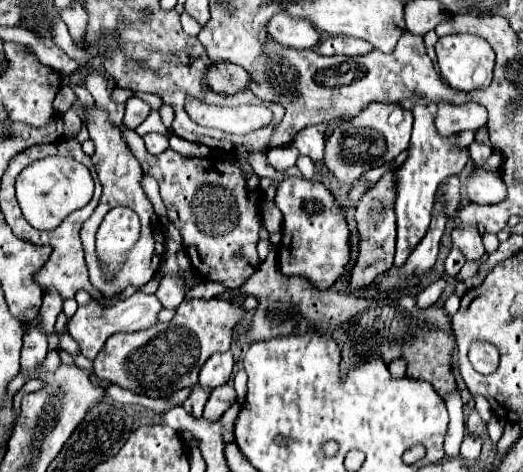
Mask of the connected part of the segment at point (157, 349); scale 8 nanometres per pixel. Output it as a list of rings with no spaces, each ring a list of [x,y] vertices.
[[[222,298],[184,300],[176,308],[176,316],[148,330],[132,334],[114,334],[94,360],[98,378],[108,380],[140,396],[166,398],[180,388],[196,386],[198,372],[214,352],[226,352],[232,342],[232,330],[242,320],[244,312],[238,304]]]

